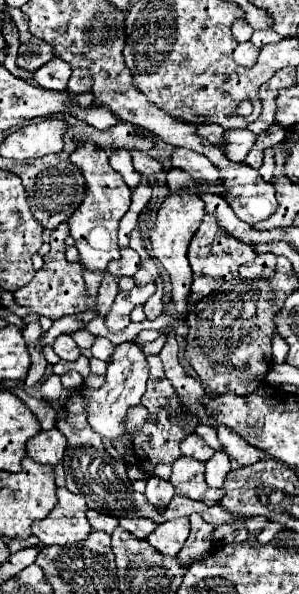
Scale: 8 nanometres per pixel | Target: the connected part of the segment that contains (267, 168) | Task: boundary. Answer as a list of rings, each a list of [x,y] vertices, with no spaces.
[[[267,148],[267,151],[265,151],[265,163],[263,163],[262,167],[258,170],[259,175],[261,178],[263,178],[263,180],[272,182],[272,178],[275,177],[274,169],[275,161],[273,149]]]

